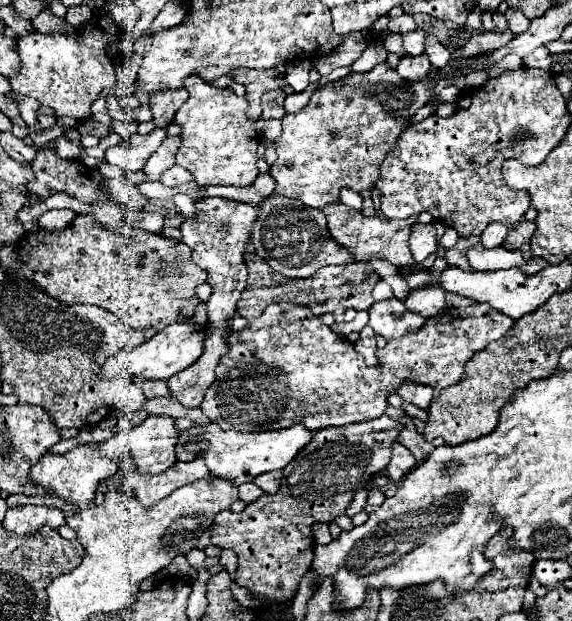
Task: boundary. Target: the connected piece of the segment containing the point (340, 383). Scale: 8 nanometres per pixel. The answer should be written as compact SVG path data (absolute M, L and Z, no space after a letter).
M291 303L271 305L249 327L239 333L231 333L231 349L227 355L223 355L217 367L217 379L207 389L201 409L221 429L235 431L269 431L291 425L305 425L307 429L317 431L323 427L345 427L351 423L373 421L385 413L387 397L407 381L429 385L437 391L457 385L463 379L465 363L473 357L473 353L481 351L487 343L505 337L513 325L515 319L507 317L505 313L497 313L497 309L491 309L491 305L473 303L461 309L461 317L459 313L447 321L445 315L429 317L427 325L423 325L419 333L407 333L407 337L387 341L387 345L375 353L379 365L367 367L363 363L363 355L355 351L355 343L333 333L321 323L319 317L311 315L309 309Z

